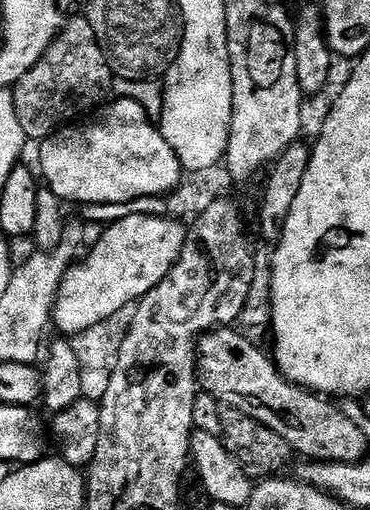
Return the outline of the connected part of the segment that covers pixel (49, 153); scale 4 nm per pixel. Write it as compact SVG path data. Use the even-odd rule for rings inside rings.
M129 97L112 101L93 115L98 117L90 116L85 119L90 121L82 120L72 127L62 128L40 142L40 176L62 202L81 201L82 206L87 206L125 204L149 197L161 199L164 193L182 184L179 159L160 128L149 122L148 111Z

